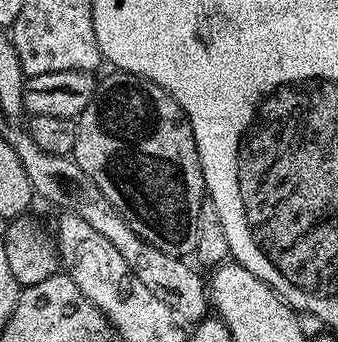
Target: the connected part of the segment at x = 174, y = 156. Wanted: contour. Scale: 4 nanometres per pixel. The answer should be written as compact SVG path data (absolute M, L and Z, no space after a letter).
M112 71L109 74L109 77L103 78L101 76L99 78L96 93L90 99L86 111L82 111L79 117L75 118L76 134L74 135L74 147L70 156L72 160L78 163L78 167L82 167L82 171L86 171L86 175L90 175L90 179L94 179L94 183L98 183L98 191L102 191L102 195L106 195L106 199L110 199L112 208L122 215L122 219L126 219L126 223L130 223L130 227L142 240L154 247L158 247L158 251L166 251L166 255L174 255L181 259L187 258L196 252L196 244L198 243L198 211L206 199L204 176L202 175L200 160L198 159L198 147L196 146L196 140L192 134L188 117L182 111L182 107L177 101L165 89L158 87L158 83L148 81L144 77L135 77L133 73Z

